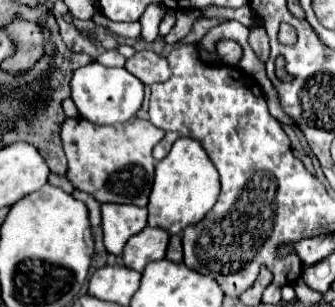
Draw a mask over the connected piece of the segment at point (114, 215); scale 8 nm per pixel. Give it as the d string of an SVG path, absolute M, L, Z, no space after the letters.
M104 204L102 206L102 230L104 246L110 254L122 254L124 244L130 236L146 228L148 210L124 204Z

